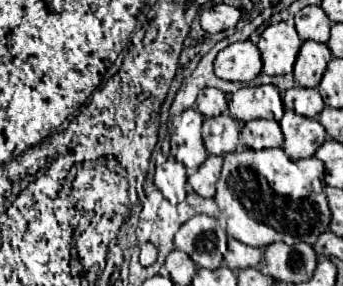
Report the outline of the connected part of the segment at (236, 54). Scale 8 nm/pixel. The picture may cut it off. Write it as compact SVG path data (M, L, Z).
M251 41L227 45L215 59L215 75L225 81L249 83L261 73L261 67L261 53Z

